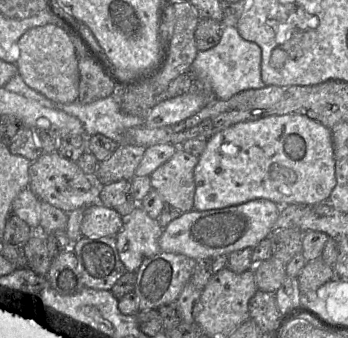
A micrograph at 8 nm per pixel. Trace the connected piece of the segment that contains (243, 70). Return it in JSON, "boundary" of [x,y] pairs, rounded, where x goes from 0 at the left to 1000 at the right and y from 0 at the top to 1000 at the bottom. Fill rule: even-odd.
{"boundary":[[[644,77],[621,136],[569,151],[543,213],[580,249],[580,272],[603,272],[632,296],[652,296],[695,269],[764,254],[750,234],[750,145],[739,130],[704,121],[678,77]]]}

